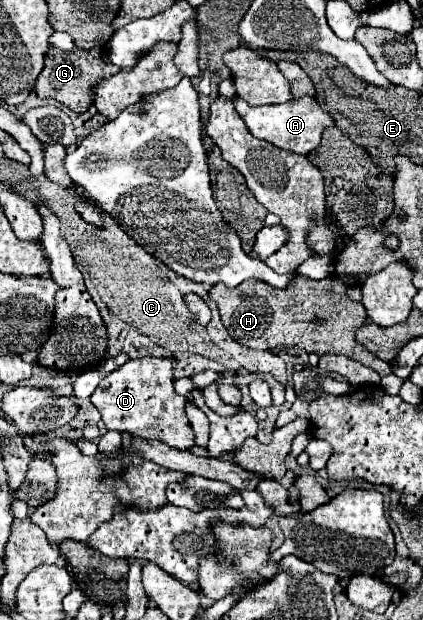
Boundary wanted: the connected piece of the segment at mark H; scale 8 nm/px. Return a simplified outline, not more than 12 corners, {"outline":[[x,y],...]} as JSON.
{"outline":[[336,276],[214,284],[242,346],[344,354],[392,374],[356,342],[366,308]]}

